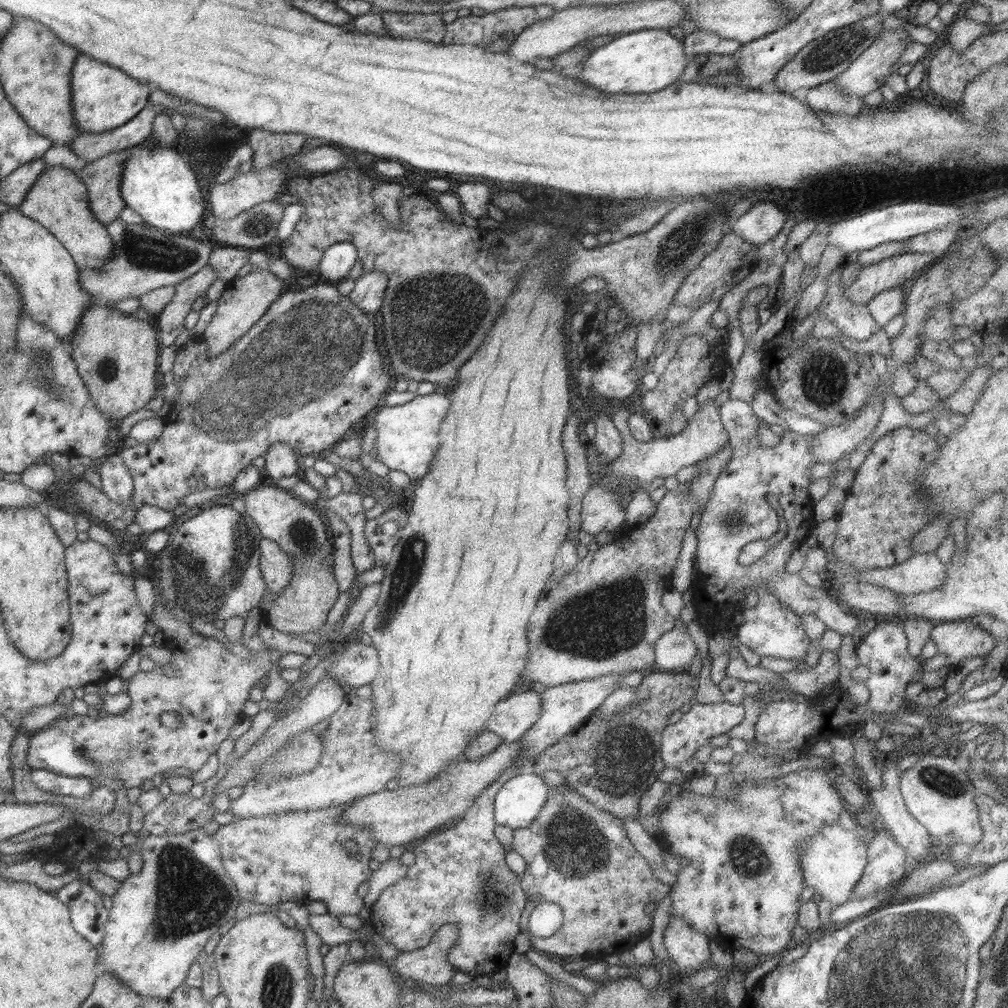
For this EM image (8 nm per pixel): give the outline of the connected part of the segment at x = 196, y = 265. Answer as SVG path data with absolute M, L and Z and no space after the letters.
M114 220L104 226L112 244L111 256L97 268L78 267L77 283L93 303L117 302L124 298L140 297L151 290L177 285L206 266L208 254L217 244L181 242L181 236L147 224L125 224Z

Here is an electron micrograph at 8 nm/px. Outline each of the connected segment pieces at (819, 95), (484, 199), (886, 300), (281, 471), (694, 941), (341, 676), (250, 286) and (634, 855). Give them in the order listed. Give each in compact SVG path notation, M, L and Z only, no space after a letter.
M833 80L822 83L817 87L812 87L805 96L805 102L811 108L817 108L817 110L828 113L840 112L847 116L855 116L862 105L862 97L839 92L835 88Z
M479 182L457 183L453 188L454 194L459 199L462 212L467 212L475 219L487 216L486 205L489 203L492 188L479 184Z
M901 286L889 288L889 290L875 294L870 302L865 304L877 324L882 327L886 322L889 322L890 318L901 314L904 307L905 291L905 288Z
M276 442L270 444L264 454L264 468L261 473L279 481L285 476L295 475L297 468L299 465L294 450L287 443Z
M670 915L663 930L663 946L671 964L683 971L699 971L710 961L709 938L679 917Z
M360 641L345 646L343 655L333 661L325 675L331 675L337 683L352 691L355 687L370 684L377 674L378 666L375 648Z
M253 271L241 277L234 277L228 282L228 287L217 299L217 309L209 324L203 330L202 342L206 346L206 355L213 358L227 350L238 338L241 338L268 309L268 306L281 295L283 280L270 271Z
M566 785L550 788L547 800L533 822L525 828L516 828L507 848L517 852L525 861L526 867L519 874L521 890L530 898L558 904L563 913L561 926L550 937L528 938L531 949L541 954L600 958L619 955L648 938L651 918L645 914L645 905L652 902L657 906L661 898L670 892L670 885L657 880L646 860L634 850L620 819L587 802Z

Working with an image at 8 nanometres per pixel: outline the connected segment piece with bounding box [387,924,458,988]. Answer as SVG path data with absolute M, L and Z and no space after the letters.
M452 924L441 925L425 946L411 952L398 951L395 959L387 962L389 970L402 982L414 980L419 986L431 988L451 986L455 968L447 964L448 952L455 944L458 930Z

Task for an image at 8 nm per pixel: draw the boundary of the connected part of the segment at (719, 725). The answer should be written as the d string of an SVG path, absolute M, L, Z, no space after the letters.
M720 702L717 704L693 703L678 721L673 721L662 730L660 738L660 757L665 768L676 768L681 762L692 758L698 746L706 743L710 736L726 733L731 727L744 719L744 708L739 704Z

